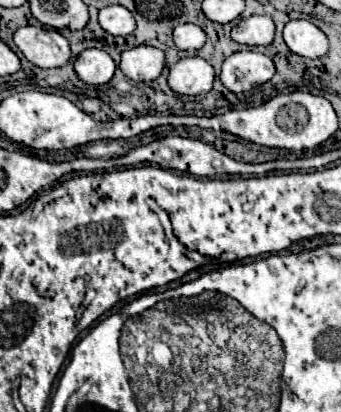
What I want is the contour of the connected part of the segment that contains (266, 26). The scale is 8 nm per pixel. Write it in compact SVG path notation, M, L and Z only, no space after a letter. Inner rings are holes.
M249 16L235 24L231 38L247 46L269 46L275 38L275 24L271 16Z

